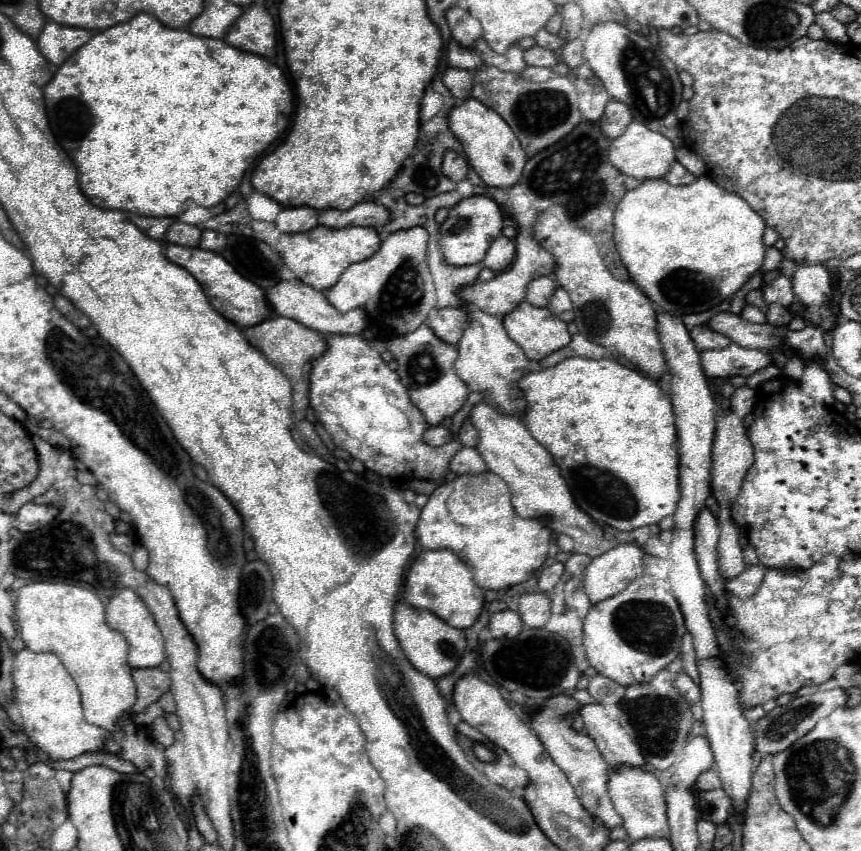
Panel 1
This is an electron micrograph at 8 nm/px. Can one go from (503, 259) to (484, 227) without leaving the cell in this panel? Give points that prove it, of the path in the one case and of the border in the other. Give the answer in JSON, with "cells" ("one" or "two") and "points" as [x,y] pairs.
{"cells":"two","points":[[482,263],[482,261],[485,259],[487,250],[489,250],[490,248],[490,245],[497,238],[499,238],[499,236],[502,236]]}

